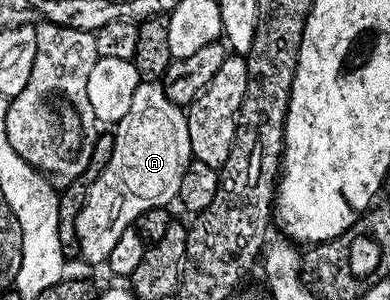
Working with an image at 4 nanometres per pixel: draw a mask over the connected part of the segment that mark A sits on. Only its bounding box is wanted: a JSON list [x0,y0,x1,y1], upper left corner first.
[75,81,193,264]

